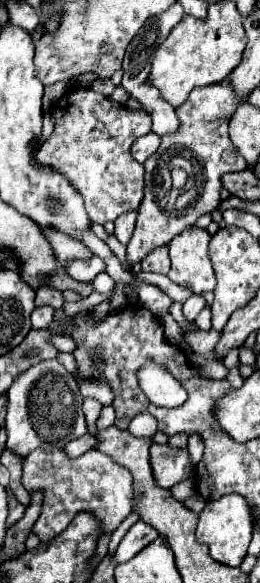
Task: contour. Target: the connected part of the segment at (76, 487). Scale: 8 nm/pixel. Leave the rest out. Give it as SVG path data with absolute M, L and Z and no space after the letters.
M35 449L35 453L29 453L25 457L21 483L29 493L35 493L35 491L43 493L41 515L33 527L33 533L43 543L53 541L61 531L65 531L77 513L95 515L101 527L101 535L109 535L133 511L131 473L127 473L127 469L111 461L111 457L97 453L97 449L87 451L77 459L67 457L63 449L55 449L55 453L43 453L43 449Z

